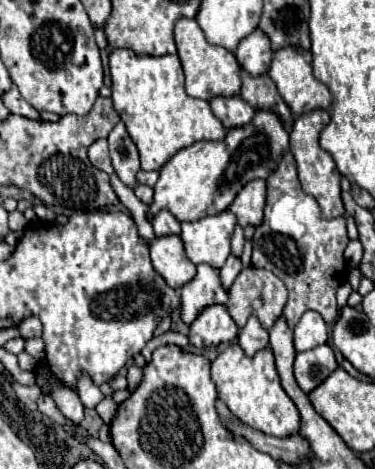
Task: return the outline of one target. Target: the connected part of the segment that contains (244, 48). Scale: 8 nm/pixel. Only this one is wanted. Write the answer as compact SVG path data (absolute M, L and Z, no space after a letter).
M255 29L251 35L247 35L237 45L235 57L237 57L239 65L251 77L259 77L261 73L267 73L267 69L271 65L271 59L273 59L269 37L265 37L265 33L261 33L261 29Z

